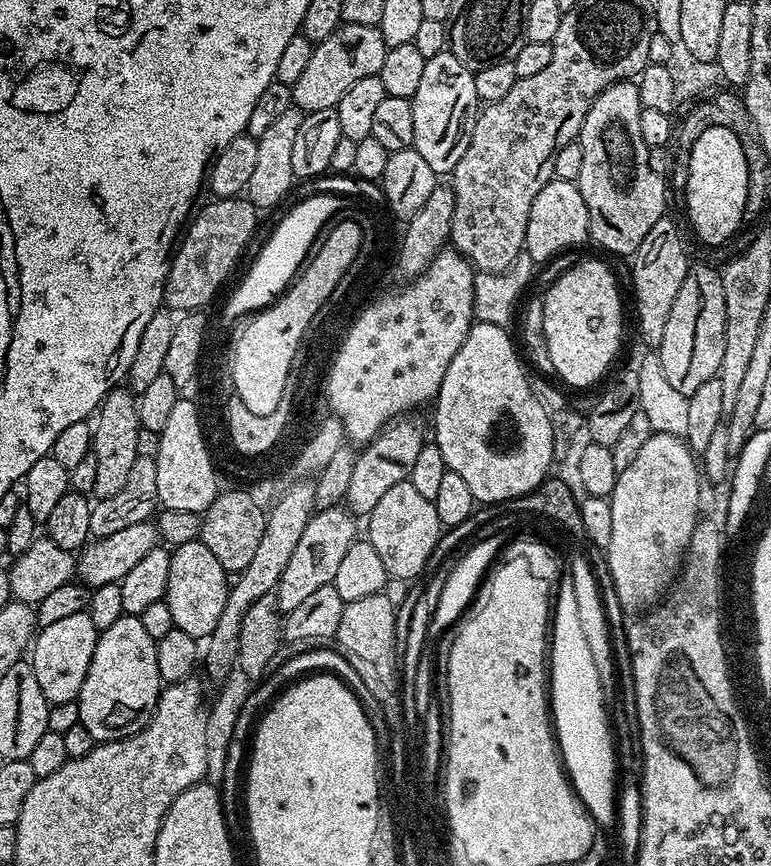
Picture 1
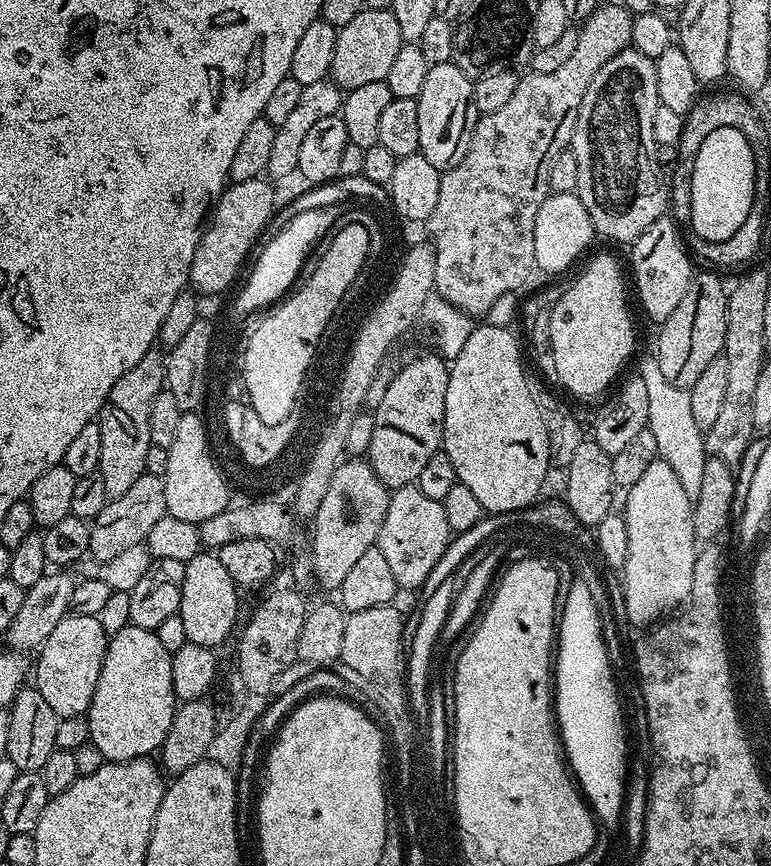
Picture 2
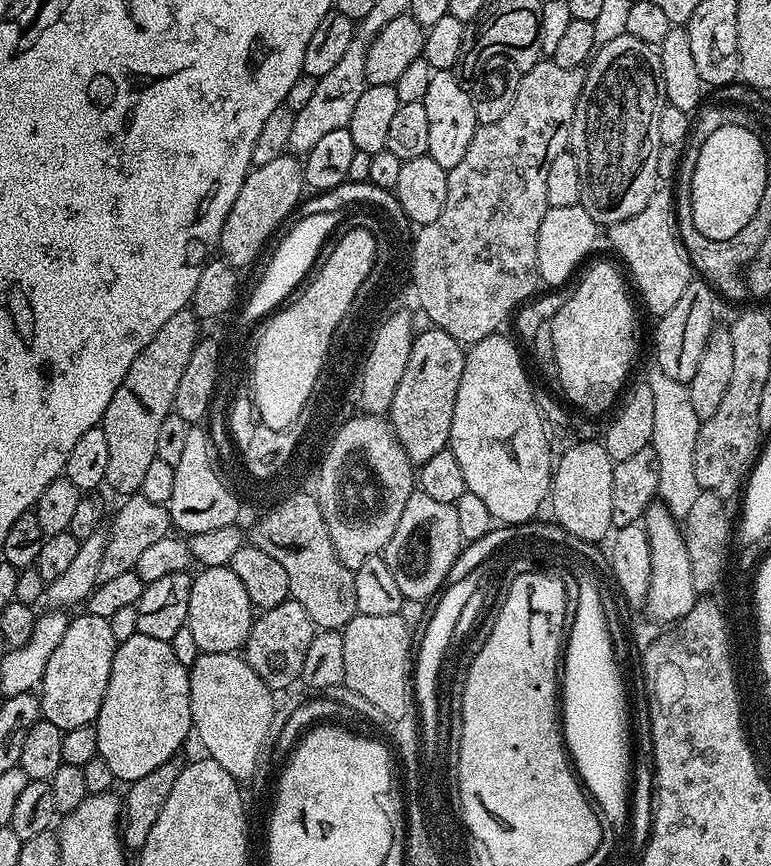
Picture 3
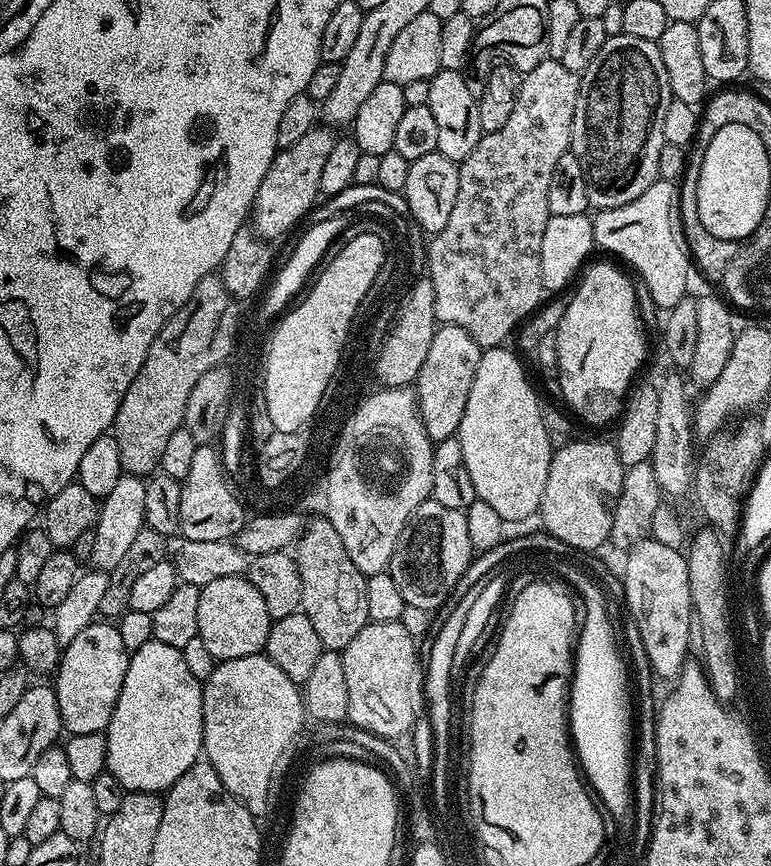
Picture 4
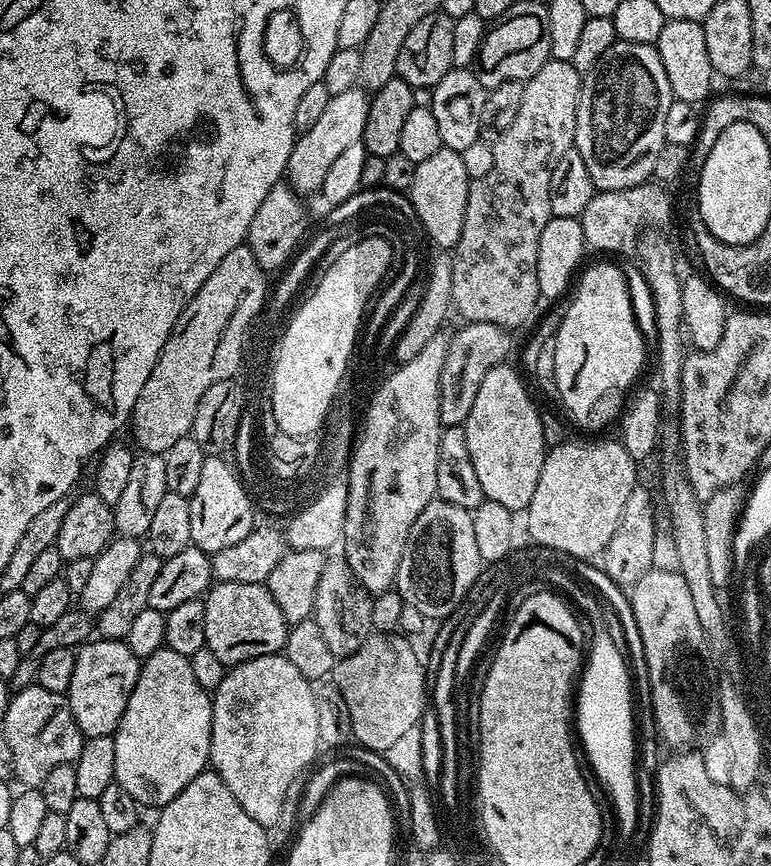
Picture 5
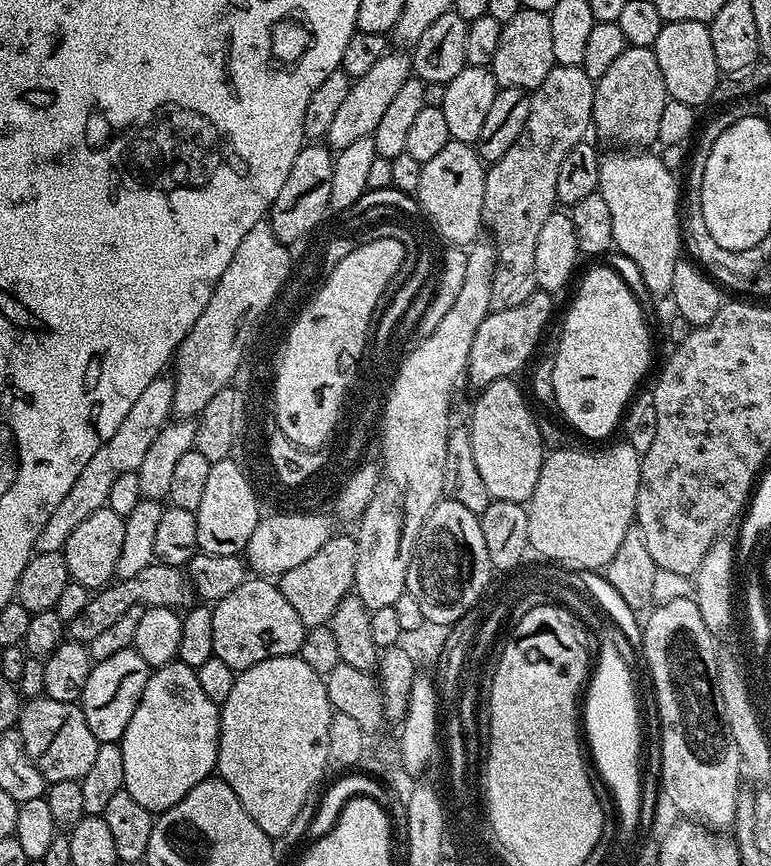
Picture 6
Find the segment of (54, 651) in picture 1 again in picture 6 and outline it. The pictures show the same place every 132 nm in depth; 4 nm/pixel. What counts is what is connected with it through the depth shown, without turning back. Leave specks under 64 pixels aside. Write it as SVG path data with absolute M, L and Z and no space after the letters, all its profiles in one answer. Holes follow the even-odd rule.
M133 647L123 648L118 650L118 654L110 654L110 658L93 663L78 703L86 718L86 726L90 726L100 745L115 744L124 737L126 726L130 726L130 718L134 718L134 710L138 710L149 675L148 664L142 662Z

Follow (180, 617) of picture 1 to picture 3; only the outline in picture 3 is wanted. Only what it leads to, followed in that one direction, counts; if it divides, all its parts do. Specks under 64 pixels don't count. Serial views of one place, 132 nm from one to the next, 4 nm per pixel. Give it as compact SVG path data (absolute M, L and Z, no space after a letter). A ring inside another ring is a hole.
M231 566L201 567L199 571L200 573L192 576L186 626L190 634L194 634L194 642L198 642L201 652L239 653L248 642L254 619L250 594L246 594L242 581L238 574L234 574Z

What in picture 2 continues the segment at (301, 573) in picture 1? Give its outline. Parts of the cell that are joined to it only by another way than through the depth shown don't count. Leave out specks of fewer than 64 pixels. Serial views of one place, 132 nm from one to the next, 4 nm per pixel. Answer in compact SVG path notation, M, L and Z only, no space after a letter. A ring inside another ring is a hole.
M348 458L337 465L333 478L330 479L330 486L327 487L326 496L318 506L314 527L310 532L310 572L314 580L316 576L322 587L339 589L342 578L346 578L346 573L358 562L358 557L366 554L366 550L376 547L376 539L382 530L382 518L386 518L389 495L389 488L374 474L367 459Z

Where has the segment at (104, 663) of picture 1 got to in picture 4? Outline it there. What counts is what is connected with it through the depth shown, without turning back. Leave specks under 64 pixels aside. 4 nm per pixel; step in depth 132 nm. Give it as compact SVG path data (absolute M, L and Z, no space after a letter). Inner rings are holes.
M148 640L146 646L138 646L136 652L131 653L126 666L126 682L122 682L122 694L118 694L118 702L114 714L108 723L108 767L107 771L114 774L114 778L118 778L118 782L122 782L122 786L129 792L153 792L157 794L167 793L168 789L174 786L174 782L178 782L178 778L182 778L182 774L186 774L186 770L190 770L190 766L198 763L202 756L204 747L204 723L202 722L202 698L204 697L204 689L202 682L198 678L194 678L194 674L190 674L190 669L186 667L186 658L182 658L179 648L174 646L166 646L166 642L158 642L157 640Z

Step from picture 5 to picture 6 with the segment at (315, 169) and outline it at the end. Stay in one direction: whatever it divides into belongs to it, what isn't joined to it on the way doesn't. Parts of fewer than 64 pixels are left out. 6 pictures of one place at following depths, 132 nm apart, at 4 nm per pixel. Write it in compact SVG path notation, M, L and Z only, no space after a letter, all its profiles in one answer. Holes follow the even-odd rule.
M392 50L378 62L374 62L374 67L367 74L355 77L346 94L346 102L342 102L342 106L334 113L334 122L330 122L330 130L326 137L327 147L339 150L352 145L358 138L371 136L402 82L406 82L412 75L411 59L407 55L399 56Z

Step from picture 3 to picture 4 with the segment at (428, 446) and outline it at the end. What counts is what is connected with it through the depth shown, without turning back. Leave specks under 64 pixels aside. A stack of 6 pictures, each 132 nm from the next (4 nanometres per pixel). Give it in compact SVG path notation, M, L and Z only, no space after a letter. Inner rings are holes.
M440 324L434 334L434 342L430 342L430 350L426 354L426 362L422 362L422 370L418 374L414 385L416 406L420 410L420 417L426 426L426 434L433 440L445 440L456 436L460 431L462 414L466 414L466 398L470 398L470 386L474 386L474 370L478 370L481 348L462 326Z

